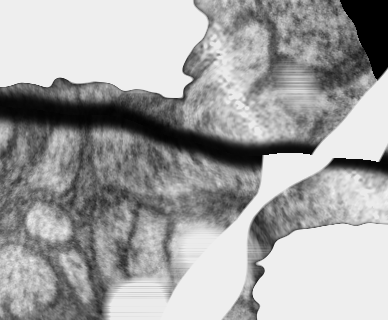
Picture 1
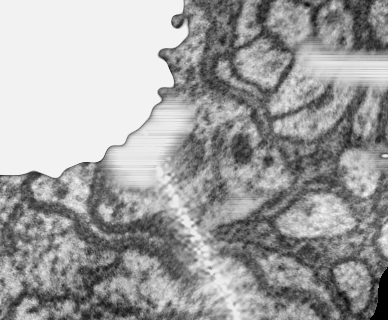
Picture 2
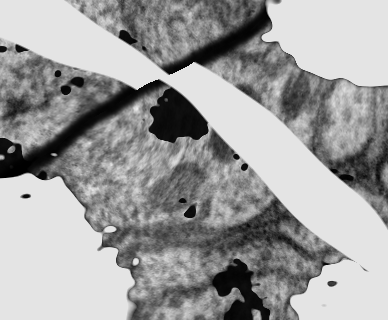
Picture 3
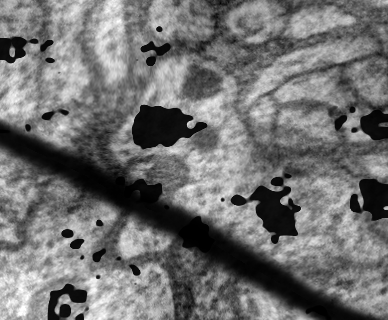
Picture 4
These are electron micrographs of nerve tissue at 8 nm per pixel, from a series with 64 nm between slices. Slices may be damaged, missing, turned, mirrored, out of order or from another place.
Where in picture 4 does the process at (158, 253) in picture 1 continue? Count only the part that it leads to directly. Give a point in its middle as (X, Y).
(325, 87)

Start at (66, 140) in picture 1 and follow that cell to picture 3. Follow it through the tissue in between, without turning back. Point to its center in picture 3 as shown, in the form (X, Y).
(348, 115)

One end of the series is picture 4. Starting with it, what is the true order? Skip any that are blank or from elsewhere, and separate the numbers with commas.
4, 3, 2, 1

